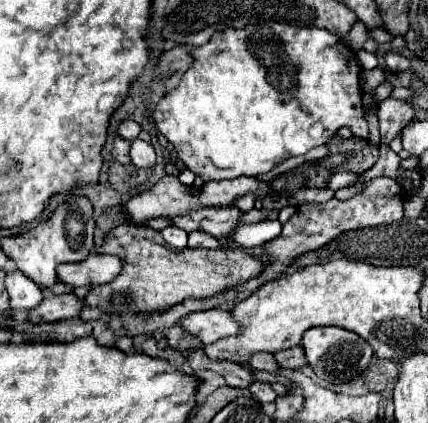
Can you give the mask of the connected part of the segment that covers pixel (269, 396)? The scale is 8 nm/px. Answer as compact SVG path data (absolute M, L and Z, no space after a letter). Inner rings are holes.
M254 382L250 386L250 392L256 396L256 400L276 400L276 392L272 390L272 384L270 382Z

